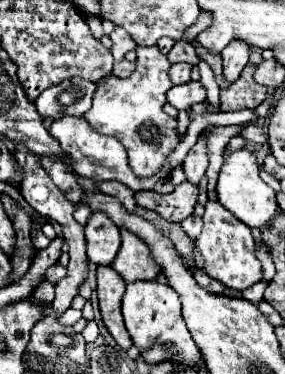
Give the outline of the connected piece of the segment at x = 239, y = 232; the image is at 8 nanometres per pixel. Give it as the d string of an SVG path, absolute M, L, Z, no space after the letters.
M208 201L206 203L206 213L202 217L204 229L196 239L196 249L204 261L204 271L222 281L230 289L244 291L246 287L258 283L262 279L262 267L256 257L256 245L254 237L248 225L240 223L228 209L220 207L218 201Z

